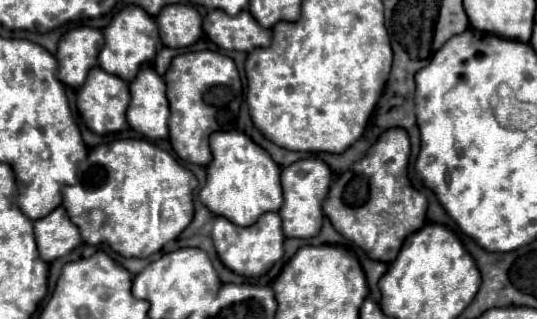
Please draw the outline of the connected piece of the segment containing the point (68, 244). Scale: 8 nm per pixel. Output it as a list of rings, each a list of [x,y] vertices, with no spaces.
[[[58,207],[50,215],[34,221],[34,235],[40,257],[46,263],[70,253],[82,241],[80,229],[66,217],[64,207]]]

